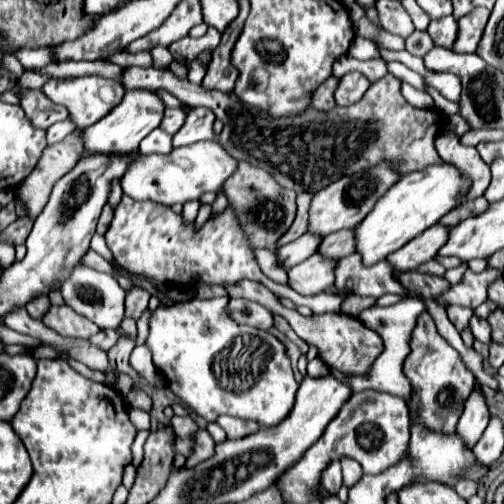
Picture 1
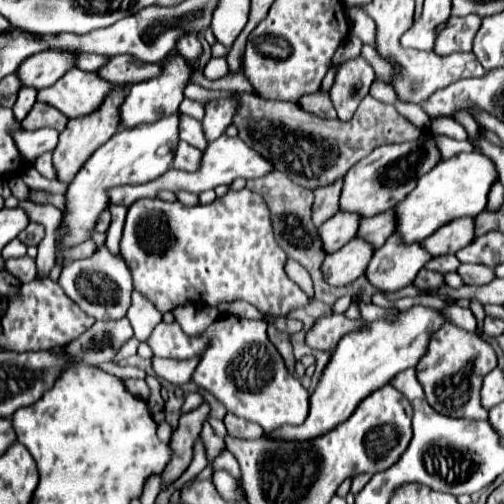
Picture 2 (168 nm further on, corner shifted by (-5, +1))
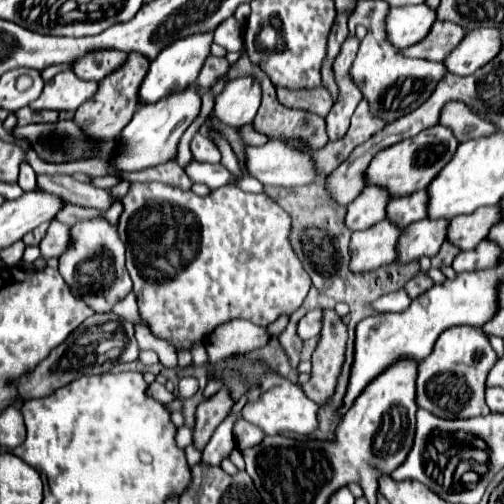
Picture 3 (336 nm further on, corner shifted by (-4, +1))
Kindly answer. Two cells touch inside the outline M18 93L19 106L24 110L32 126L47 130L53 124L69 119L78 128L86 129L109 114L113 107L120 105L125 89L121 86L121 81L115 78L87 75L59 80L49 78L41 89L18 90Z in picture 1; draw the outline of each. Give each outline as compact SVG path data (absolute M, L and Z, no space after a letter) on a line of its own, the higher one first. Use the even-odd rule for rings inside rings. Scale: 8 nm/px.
M99 75L79 76L70 79L51 79L44 83L41 88L49 101L59 106L64 106L68 111L68 119L80 129L86 129L100 121L113 107L119 106L123 99L125 89L121 81L115 78L103 78Z
M42 89L18 90L20 97L20 107L28 117L32 126L47 130L53 124L63 122L68 119L68 111L64 106L54 104L49 101Z

